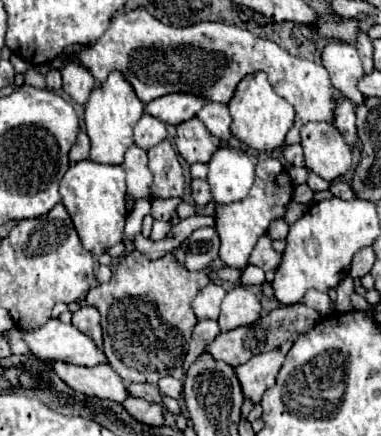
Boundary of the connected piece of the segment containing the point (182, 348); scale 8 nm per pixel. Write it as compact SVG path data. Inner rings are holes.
M135 250L119 262L107 284L97 284L87 292L87 304L101 312L103 352L111 368L115 368L125 382L157 384L159 378L181 368L189 350L191 332L197 324L191 302L195 294L211 282L209 270L223 266L217 258L211 266L189 272L175 260L173 252L151 262Z

